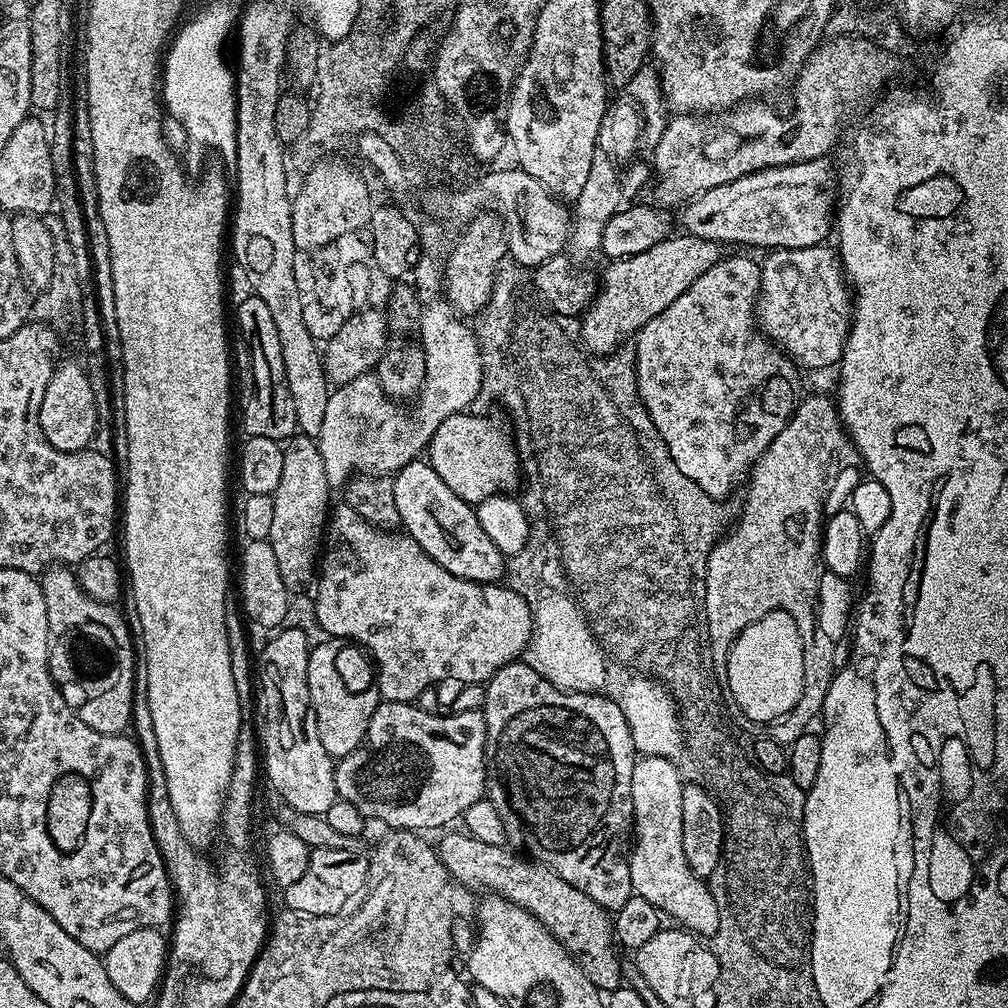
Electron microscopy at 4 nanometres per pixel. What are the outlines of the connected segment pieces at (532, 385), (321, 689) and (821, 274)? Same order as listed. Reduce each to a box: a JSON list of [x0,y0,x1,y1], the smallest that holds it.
[[474,279,726,756],[308,638,382,758],[756,243,854,369]]

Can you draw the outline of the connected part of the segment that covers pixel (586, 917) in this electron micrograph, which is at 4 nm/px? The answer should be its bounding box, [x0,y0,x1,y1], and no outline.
[438,830,622,994]

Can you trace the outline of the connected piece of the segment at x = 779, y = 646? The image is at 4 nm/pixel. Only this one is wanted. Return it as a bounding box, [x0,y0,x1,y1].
[727,611,804,723]

